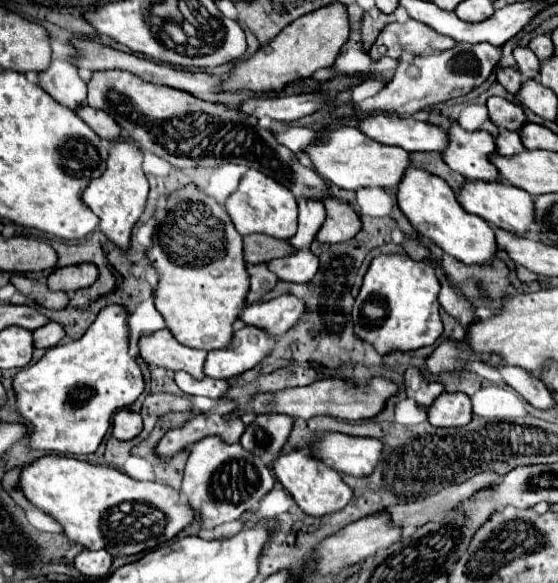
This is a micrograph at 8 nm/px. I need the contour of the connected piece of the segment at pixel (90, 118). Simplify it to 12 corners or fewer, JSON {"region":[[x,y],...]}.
{"region":[[90,105],[76,109],[78,117],[98,137],[114,141],[120,125]]}

